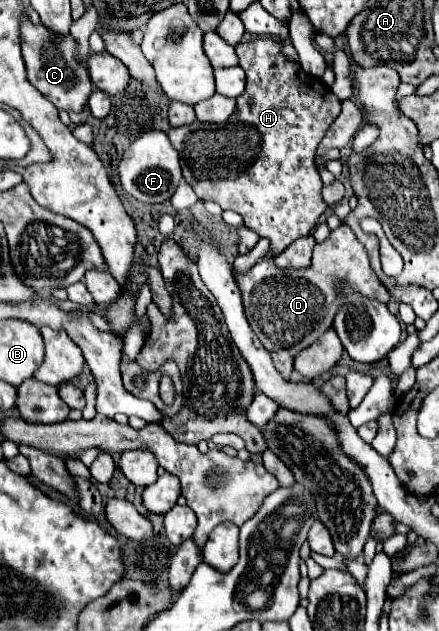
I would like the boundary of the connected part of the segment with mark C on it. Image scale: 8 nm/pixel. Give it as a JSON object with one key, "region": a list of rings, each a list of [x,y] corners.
{"region":[[[28,16],[22,18],[22,56],[28,70],[28,82],[46,96],[56,108],[62,108],[66,112],[78,112],[86,106],[90,94],[92,94],[92,82],[86,70],[84,62],[78,62],[74,58],[76,42],[72,36],[60,38],[54,36],[48,28],[42,24],[34,26]]]}

